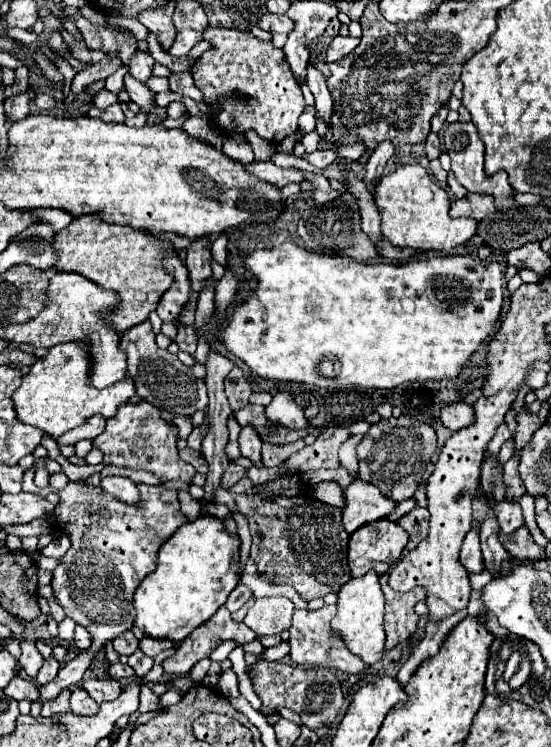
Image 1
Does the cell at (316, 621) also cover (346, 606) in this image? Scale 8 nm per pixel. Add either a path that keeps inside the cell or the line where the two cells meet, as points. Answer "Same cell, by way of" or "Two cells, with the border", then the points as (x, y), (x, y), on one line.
Two cells, with the border (336, 605), (337, 611), (330, 623), (331, 632), (341, 638), (345, 646), (348, 647), (349, 652), (358, 656), (368, 667)

